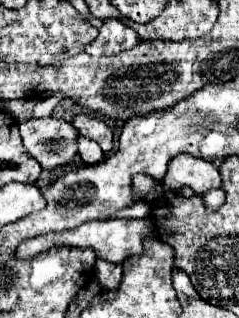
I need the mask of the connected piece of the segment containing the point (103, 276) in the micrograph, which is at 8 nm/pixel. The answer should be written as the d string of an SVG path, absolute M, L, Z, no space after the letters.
M96 258L96 278L100 280L100 286L104 290L118 288L122 280L122 264L114 264L104 258Z

